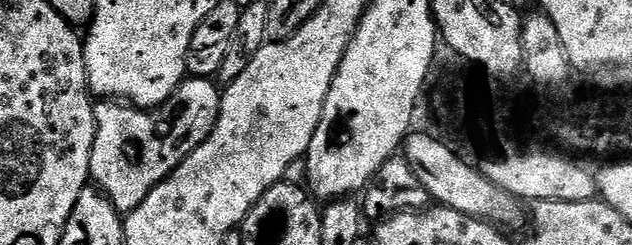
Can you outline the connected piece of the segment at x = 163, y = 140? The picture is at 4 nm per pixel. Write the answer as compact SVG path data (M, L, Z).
M187 77L157 110L140 110L118 100L95 105L90 182L119 214L125 216L140 208L148 192L208 140L222 107L223 91L217 88L209 78Z

